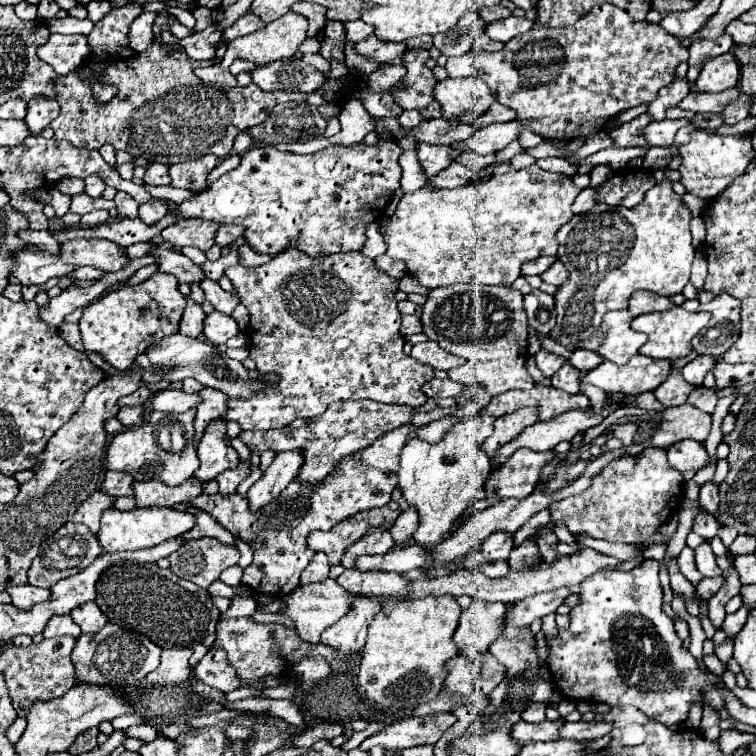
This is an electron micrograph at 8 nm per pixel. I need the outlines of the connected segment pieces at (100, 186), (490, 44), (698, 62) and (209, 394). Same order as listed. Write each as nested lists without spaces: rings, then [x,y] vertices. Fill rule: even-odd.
[[[88,175],[84,181],[86,181],[86,189],[84,189],[84,191],[86,191],[90,197],[100,197],[102,191],[106,189],[106,185],[102,183],[102,179],[100,179],[98,175],[92,175],[92,177]]]
[[[482,33],[482,35],[474,41],[474,45],[472,45],[474,51],[498,51],[498,49],[502,49],[502,47],[504,47],[502,43],[492,41],[486,33]]]
[[[724,33],[722,39],[714,39],[714,41],[696,41],[696,43],[690,47],[688,81],[694,83],[694,81],[698,79],[698,75],[700,75],[702,65],[704,65],[708,59],[712,59],[712,57],[716,57],[716,55],[720,55],[720,53],[728,53],[730,47],[732,47],[732,39],[730,39],[728,33]]]
[[[204,387],[198,393],[202,397],[202,403],[198,405],[194,421],[195,435],[193,439],[196,448],[208,423],[216,417],[224,417],[224,413],[226,413],[226,395],[222,395],[222,391],[214,391],[214,389]]]

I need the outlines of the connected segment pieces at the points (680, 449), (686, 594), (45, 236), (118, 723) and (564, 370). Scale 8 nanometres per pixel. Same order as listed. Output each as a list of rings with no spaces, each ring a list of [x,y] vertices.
[[[684,439],[684,441],[678,441],[674,443],[672,447],[666,449],[668,451],[668,459],[670,459],[670,465],[678,471],[688,471],[688,469],[702,469],[704,465],[708,465],[710,457],[704,449],[704,443],[698,443],[698,441],[690,441],[690,439]]]
[[[672,561],[672,563],[668,565],[668,575],[670,575],[670,585],[672,585],[674,595],[682,595],[682,599],[688,603],[696,591],[694,591],[694,585],[678,571],[676,561]]]
[[[28,229],[28,231],[20,231],[20,235],[22,235],[22,239],[26,243],[36,245],[36,247],[40,247],[44,251],[50,251],[50,253],[58,251],[58,247],[60,247],[58,239],[48,229],[46,231],[32,231],[32,229]]]
[[[133,713],[116,717],[116,719],[112,719],[110,723],[114,725],[115,730],[123,730],[132,725],[146,724],[146,721],[144,721],[142,717],[138,717],[137,713]]]
[[[564,363],[560,367],[560,371],[556,371],[550,379],[550,383],[566,393],[578,393],[580,387],[578,387],[578,381],[580,381],[580,371],[576,367],[570,367],[568,363]]]

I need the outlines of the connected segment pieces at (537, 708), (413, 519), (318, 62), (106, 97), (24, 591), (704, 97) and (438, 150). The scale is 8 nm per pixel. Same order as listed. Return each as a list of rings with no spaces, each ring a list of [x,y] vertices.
[[[532,703],[532,705],[528,707],[528,711],[526,711],[526,713],[522,713],[522,721],[542,723],[542,721],[546,719],[544,711],[546,711],[546,705],[544,705],[544,703]]]
[[[412,507],[406,509],[406,511],[402,511],[400,517],[396,519],[394,527],[390,529],[396,545],[406,545],[410,541],[412,533],[416,531],[416,527],[418,527],[418,515],[416,515],[416,511]]]
[[[318,53],[316,55],[304,55],[304,63],[308,63],[314,69],[318,69],[322,75],[328,75],[328,71],[330,71],[330,63]]]
[[[94,83],[94,95],[100,103],[106,103],[110,101],[114,95],[116,95],[116,87],[108,87],[108,85],[100,85],[100,83]]]
[[[16,585],[16,587],[6,587],[6,591],[12,597],[12,603],[20,609],[28,609],[36,603],[42,603],[46,599],[50,599],[50,591],[42,589],[42,587],[34,587],[34,585]]]
[[[736,87],[730,89],[730,91],[722,91],[722,93],[698,93],[698,91],[692,91],[690,95],[686,95],[686,99],[682,99],[680,109],[694,111],[694,113],[720,113],[736,97],[738,97]]]
[[[418,143],[416,145],[418,161],[424,167],[428,177],[436,175],[438,171],[446,169],[452,163],[450,151],[452,151],[450,145],[428,145],[428,143]]]

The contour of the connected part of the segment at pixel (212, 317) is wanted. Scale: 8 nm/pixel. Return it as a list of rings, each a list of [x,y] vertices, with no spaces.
[[[212,311],[210,315],[206,315],[204,319],[204,337],[208,343],[224,345],[230,337],[234,337],[238,333],[238,323],[224,313]]]

